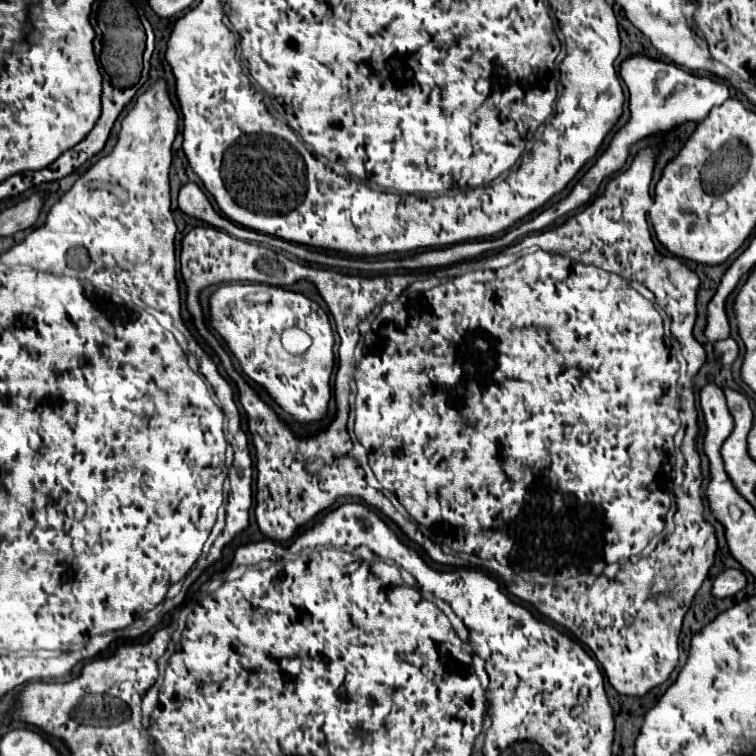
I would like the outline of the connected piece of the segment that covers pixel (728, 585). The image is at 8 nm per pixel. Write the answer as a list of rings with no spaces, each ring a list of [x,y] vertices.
[[[725,570],[717,576],[715,584],[713,584],[713,596],[717,598],[725,598],[725,596],[735,596],[739,590],[743,590],[747,586],[747,578],[741,570]]]

